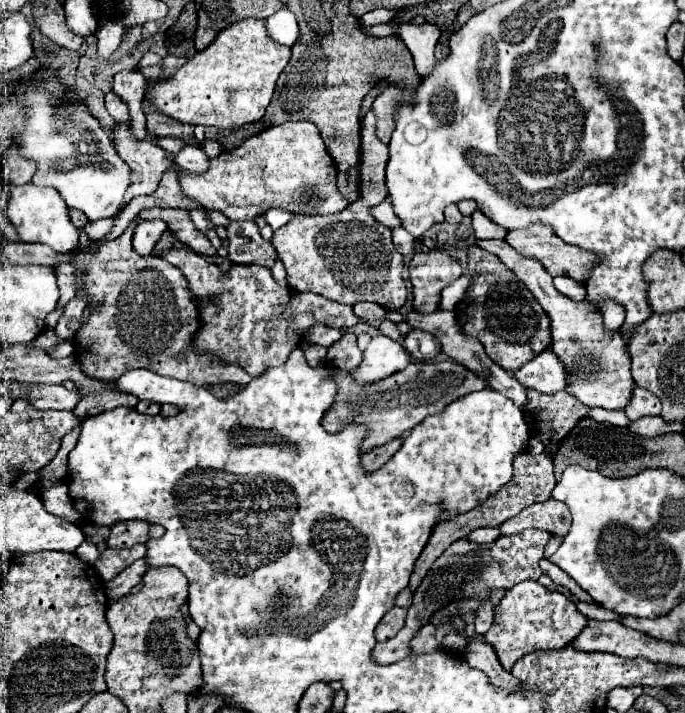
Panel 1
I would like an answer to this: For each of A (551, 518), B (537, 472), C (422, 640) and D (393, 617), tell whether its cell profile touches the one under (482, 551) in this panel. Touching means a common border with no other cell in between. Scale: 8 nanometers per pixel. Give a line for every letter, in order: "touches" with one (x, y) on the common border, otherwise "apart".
A: touches (526, 529)
B: touches (435, 562)
C: touches (415, 634)
D: touches (398, 631)

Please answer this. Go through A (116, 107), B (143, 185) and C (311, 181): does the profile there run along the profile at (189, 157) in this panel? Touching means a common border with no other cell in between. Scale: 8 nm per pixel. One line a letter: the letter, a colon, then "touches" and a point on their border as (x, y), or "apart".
A: apart
B: touches (175, 163)
C: touches (194, 173)

